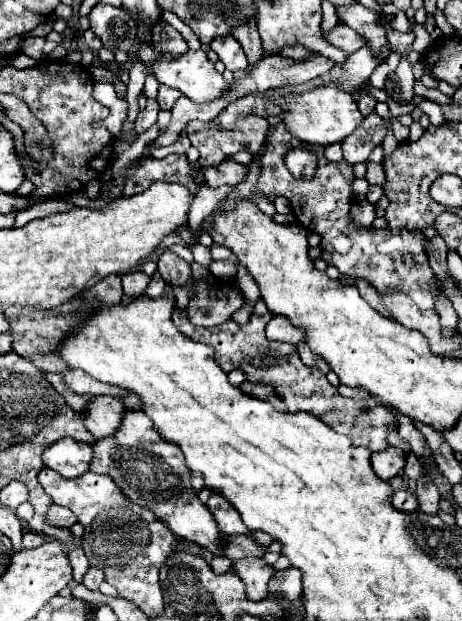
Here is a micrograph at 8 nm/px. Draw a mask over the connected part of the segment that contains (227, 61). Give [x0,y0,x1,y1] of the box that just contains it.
[210,36,248,72]

